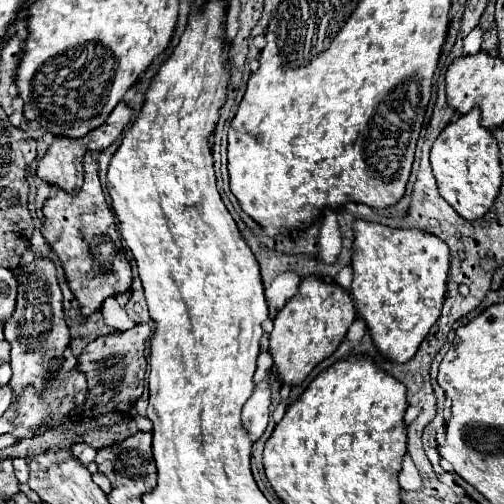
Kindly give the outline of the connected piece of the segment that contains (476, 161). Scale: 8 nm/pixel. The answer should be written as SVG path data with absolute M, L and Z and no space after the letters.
M473 108L469 114L451 122L431 148L431 166L437 180L439 194L453 206L453 210L465 220L481 218L495 202L501 188L501 166L497 140L479 122L481 114Z

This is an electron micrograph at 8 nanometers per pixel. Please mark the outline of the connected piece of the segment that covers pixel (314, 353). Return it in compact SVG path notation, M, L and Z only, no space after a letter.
M305 278L299 286L299 292L285 304L283 310L279 310L273 320L275 328L271 332L269 352L279 380L287 386L303 384L311 370L339 348L355 316L355 302L347 290L339 288L337 284L327 284L319 278Z

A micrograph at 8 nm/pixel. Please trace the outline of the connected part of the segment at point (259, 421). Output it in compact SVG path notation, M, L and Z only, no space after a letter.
M263 380L257 384L249 402L243 406L243 428L247 430L251 442L257 442L269 424L269 396L269 384Z

